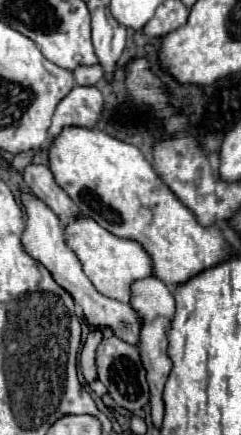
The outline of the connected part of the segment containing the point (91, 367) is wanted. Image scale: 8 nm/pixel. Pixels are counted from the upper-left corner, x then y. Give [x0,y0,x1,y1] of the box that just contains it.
[80,331,102,383]

